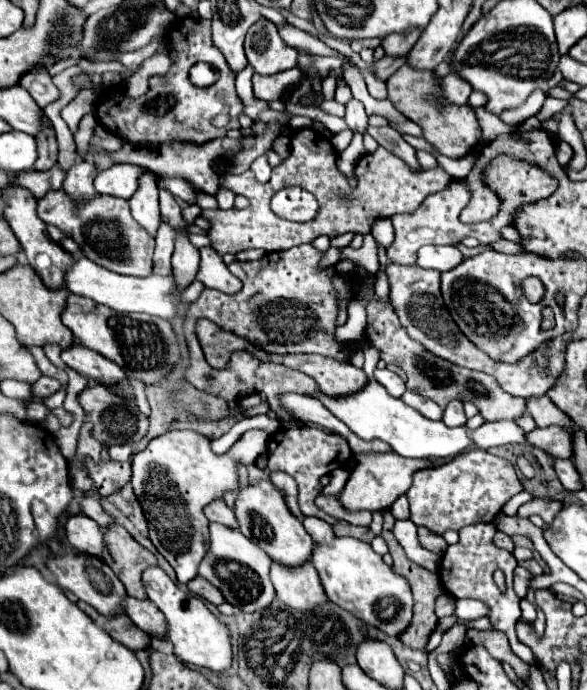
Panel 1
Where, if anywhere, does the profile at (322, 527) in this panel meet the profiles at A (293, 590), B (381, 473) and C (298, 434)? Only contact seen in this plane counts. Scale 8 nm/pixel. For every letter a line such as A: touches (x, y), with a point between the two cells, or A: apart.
A: touches (320, 580)
B: apart
C: touches (320, 519)

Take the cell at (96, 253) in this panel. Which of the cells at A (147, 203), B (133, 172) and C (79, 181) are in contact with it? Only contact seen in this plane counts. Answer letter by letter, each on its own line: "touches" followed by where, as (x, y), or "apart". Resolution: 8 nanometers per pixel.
A: touches (137, 220)
B: touches (112, 195)
C: touches (76, 199)

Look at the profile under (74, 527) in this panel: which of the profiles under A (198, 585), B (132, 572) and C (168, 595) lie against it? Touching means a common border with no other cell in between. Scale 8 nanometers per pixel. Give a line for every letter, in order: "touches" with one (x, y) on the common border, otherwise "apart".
A: apart
B: touches (104, 542)
C: apart

